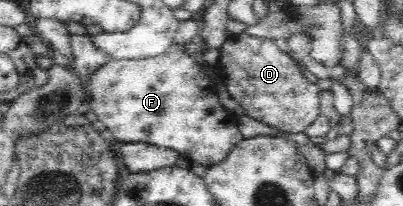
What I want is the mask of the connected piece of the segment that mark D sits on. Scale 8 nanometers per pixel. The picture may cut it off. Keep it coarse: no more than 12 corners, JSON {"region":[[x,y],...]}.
{"region":[[229,36],[215,66],[248,117],[303,132],[318,90],[268,38]]}

